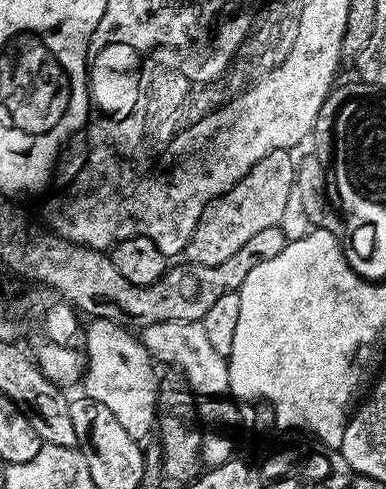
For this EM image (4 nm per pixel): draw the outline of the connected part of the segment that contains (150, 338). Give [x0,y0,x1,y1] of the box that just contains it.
[138,321,234,423]

